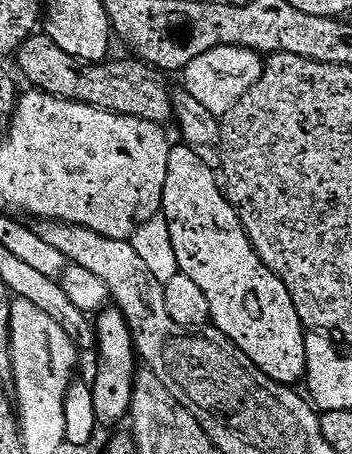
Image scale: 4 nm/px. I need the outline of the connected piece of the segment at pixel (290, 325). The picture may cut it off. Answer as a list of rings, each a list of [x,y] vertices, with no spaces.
[[[171,147],[168,154],[168,178],[164,182],[161,211],[171,232],[178,270],[204,290],[213,327],[219,328],[233,344],[240,346],[240,350],[244,350],[244,354],[248,354],[248,358],[252,358],[268,378],[287,386],[297,385],[297,380],[299,383],[306,375],[307,333],[302,319],[296,314],[292,294],[288,294],[280,277],[262,264],[216,172],[214,177],[213,170],[198,157],[201,155],[195,149],[181,147]]]

